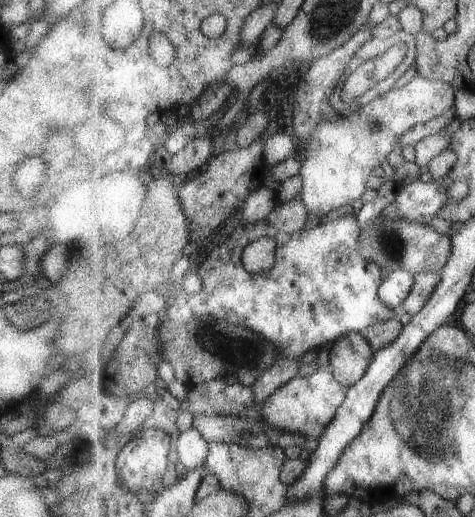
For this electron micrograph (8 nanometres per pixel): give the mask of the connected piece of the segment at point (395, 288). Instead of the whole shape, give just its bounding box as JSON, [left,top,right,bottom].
[379,270,416,310]

